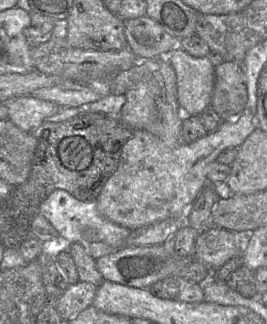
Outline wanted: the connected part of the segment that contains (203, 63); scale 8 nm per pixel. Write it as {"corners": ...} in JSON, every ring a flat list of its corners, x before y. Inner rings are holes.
{"corners":[[176,46,167,55,176,74,177,101,183,115,199,115,209,107,215,67,208,57,193,57]]}

